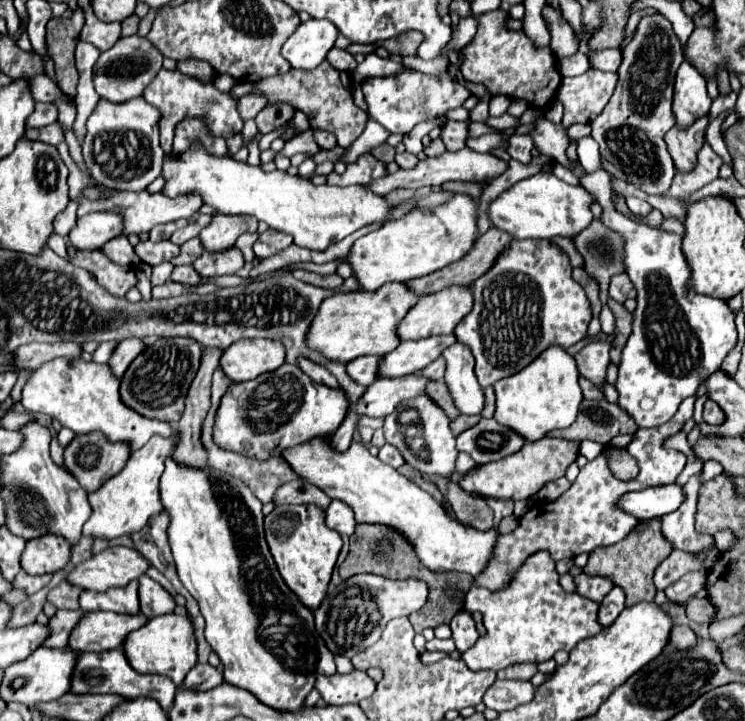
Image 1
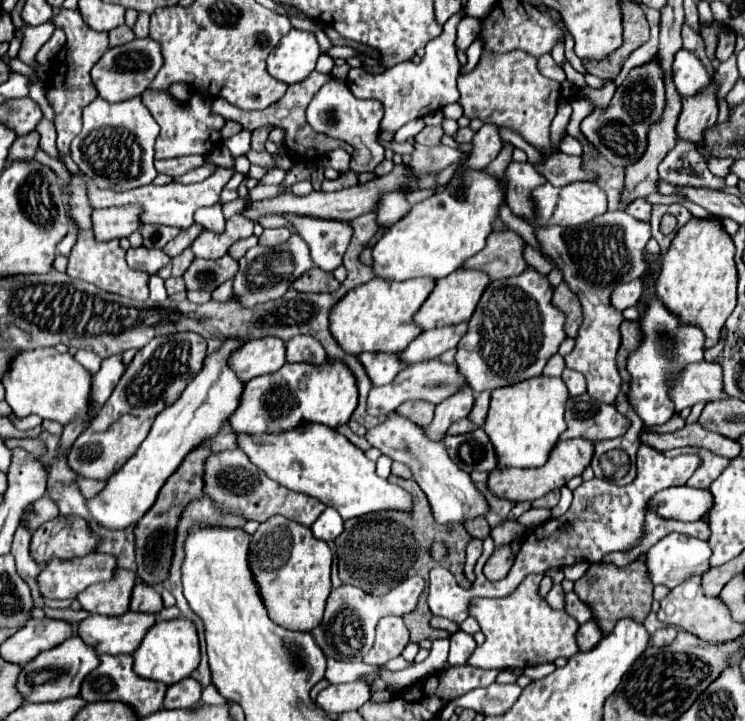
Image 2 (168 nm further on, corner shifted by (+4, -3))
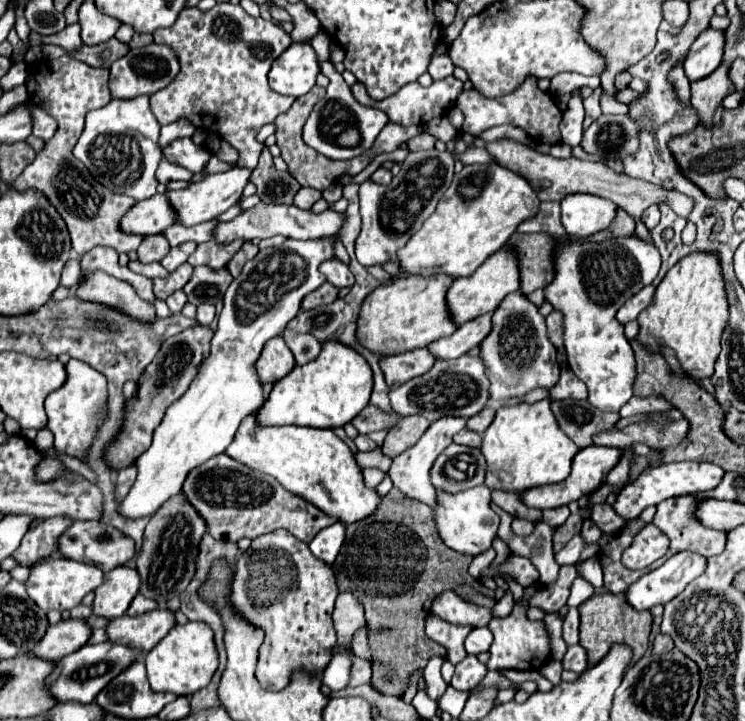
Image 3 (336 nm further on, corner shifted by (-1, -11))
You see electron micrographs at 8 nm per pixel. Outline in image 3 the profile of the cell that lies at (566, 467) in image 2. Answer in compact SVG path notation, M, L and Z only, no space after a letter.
M589 445L585 449L581 449L575 457L573 457L573 467L567 479L563 479L561 483L555 485L545 485L545 487L531 487L531 491L521 491L521 501L527 507L535 507L535 509L549 509L549 507L561 507L567 505L569 501L577 501L581 495L593 493L605 479L605 475L611 471L613 463L617 463L617 459L621 457L621 449L613 449L613 447L599 447L599 445Z

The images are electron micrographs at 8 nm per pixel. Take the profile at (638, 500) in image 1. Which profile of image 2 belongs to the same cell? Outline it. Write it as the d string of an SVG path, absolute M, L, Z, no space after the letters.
M688 485L670 487L652 497L650 509L660 511L666 519L700 521L706 519L714 507L714 497L708 489L692 489Z

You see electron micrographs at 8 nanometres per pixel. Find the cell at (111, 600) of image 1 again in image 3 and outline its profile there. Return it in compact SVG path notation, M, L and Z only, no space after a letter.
M115 567L107 573L107 579L95 591L93 613L105 619L121 617L129 609L133 597L139 591L139 573L129 567Z

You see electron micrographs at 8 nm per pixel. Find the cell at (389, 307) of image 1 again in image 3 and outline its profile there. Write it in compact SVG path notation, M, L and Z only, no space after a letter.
M403 275L393 279L389 285L377 287L371 295L365 297L359 311L357 329L363 329L363 339L359 339L359 343L377 355L397 355L427 347L429 343L451 335L455 331L455 325L449 321L445 305L445 293L451 283L453 279L447 275Z

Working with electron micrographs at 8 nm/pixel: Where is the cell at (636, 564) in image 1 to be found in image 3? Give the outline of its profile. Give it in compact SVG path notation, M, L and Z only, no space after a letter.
M595 593L583 605L579 605L581 613L581 645L589 653L589 665L599 663L613 643L627 643L633 649L633 661L641 659L647 651L653 615L651 611L637 611L629 607L625 593Z

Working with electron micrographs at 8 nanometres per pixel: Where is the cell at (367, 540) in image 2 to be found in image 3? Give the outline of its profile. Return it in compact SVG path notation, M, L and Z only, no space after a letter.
M395 487L389 491L389 495L383 497L381 507L373 515L369 515L363 521L357 521L353 525L347 525L347 537L345 543L333 563L333 569L337 569L337 585L339 591L353 593L365 607L365 619L369 625L367 641L371 647L371 663L373 663L373 679L371 685L385 695L403 695L409 683L409 675L425 667L431 655L445 655L445 647L431 641L425 635L425 619L431 611L431 601L443 591L443 589L457 589L461 585L469 585L475 591L481 591L483 595L489 595L489 589L485 585L479 585L477 579L469 575L469 565L473 561L473 555L461 555L441 541L435 521L433 521L433 509L425 503L419 503L417 499L405 499L401 491Z

